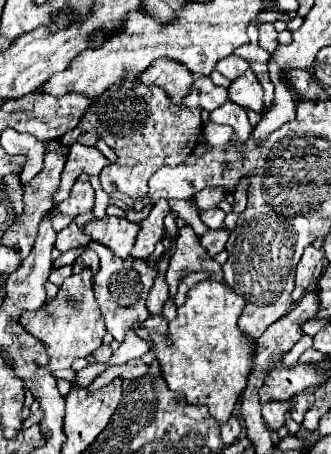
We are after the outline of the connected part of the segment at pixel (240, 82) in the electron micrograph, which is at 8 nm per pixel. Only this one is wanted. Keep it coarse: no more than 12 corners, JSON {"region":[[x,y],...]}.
{"region":[[252,71],[236,77],[230,99],[256,113],[264,91]]}

